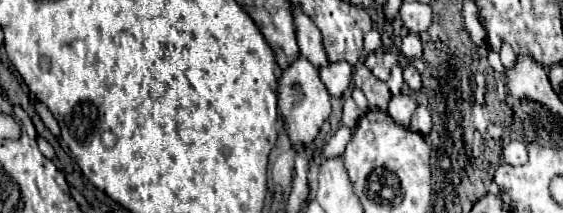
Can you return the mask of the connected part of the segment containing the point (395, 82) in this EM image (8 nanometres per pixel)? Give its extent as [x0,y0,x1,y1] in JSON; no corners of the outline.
[387,66,405,96]

